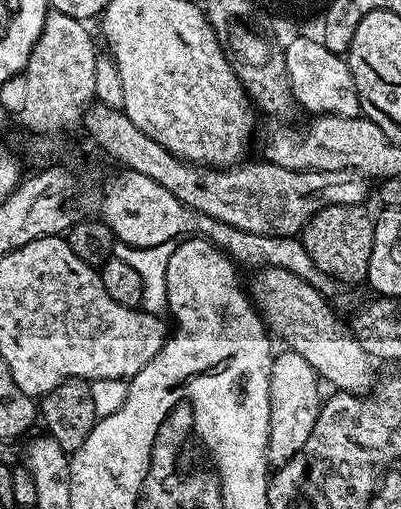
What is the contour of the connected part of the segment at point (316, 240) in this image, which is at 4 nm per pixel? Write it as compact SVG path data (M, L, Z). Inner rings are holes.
M362 205L324 207L302 228L300 239L316 267L328 271L343 286L355 287L370 275L370 256L374 242L375 218L365 213Z

